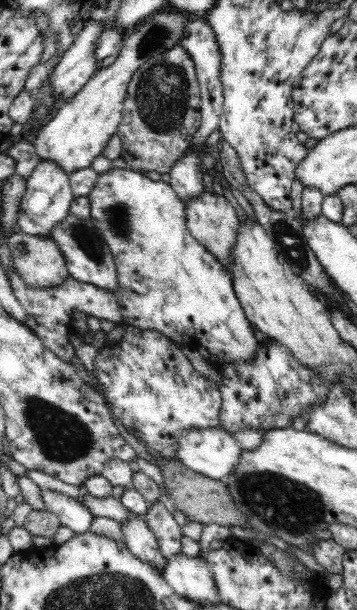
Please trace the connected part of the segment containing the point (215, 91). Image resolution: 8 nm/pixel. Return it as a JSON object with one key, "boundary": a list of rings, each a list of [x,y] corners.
{"boundary":[[[205,19],[191,21],[187,34],[181,39],[180,46],[184,48],[185,52],[191,54],[198,77],[201,99],[200,126],[191,143],[193,146],[198,146],[205,143],[211,132],[218,128],[219,119],[224,111],[225,92],[223,92],[223,80],[220,78],[223,56],[221,56],[221,49],[216,41],[214,30]]]}

